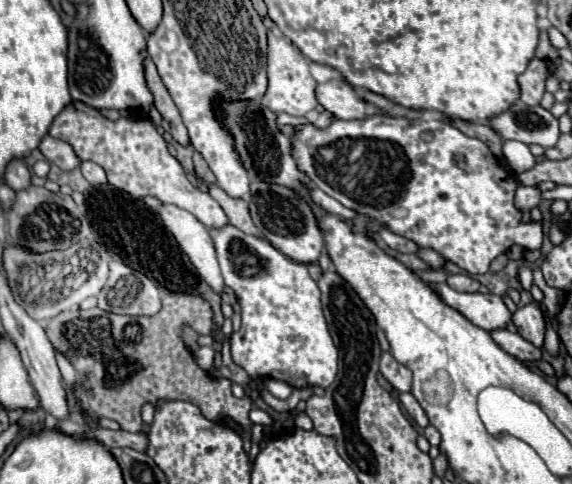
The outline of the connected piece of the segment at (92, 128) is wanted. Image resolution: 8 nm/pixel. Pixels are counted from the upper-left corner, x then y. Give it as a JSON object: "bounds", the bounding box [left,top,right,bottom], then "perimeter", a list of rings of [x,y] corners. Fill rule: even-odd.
{"bounds":[48,102,228,230],"perimeter":[[[72,102],[54,118],[48,134],[68,142],[80,160],[92,160],[100,164],[108,176],[108,184],[128,192],[130,196],[154,196],[164,204],[180,206],[194,214],[210,230],[218,230],[228,224],[220,204],[210,194],[188,182],[180,162],[170,156],[166,140],[148,118],[120,116],[116,122],[112,122],[106,120],[96,108],[90,108],[82,102]]]}

